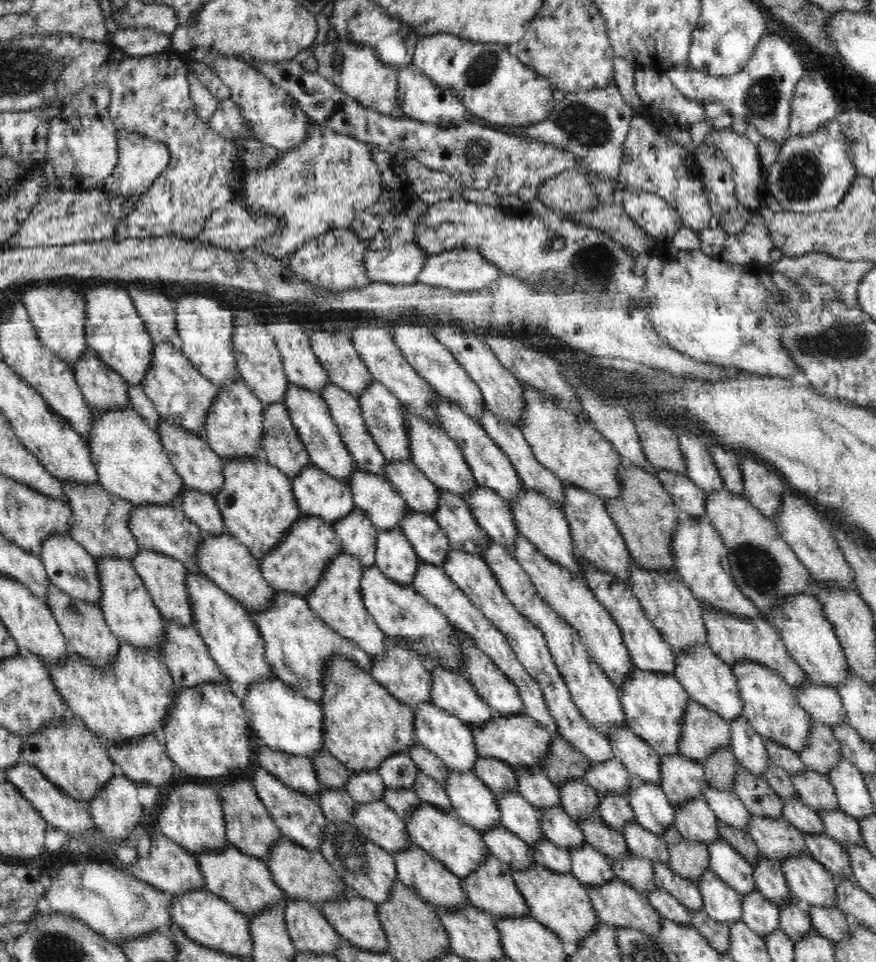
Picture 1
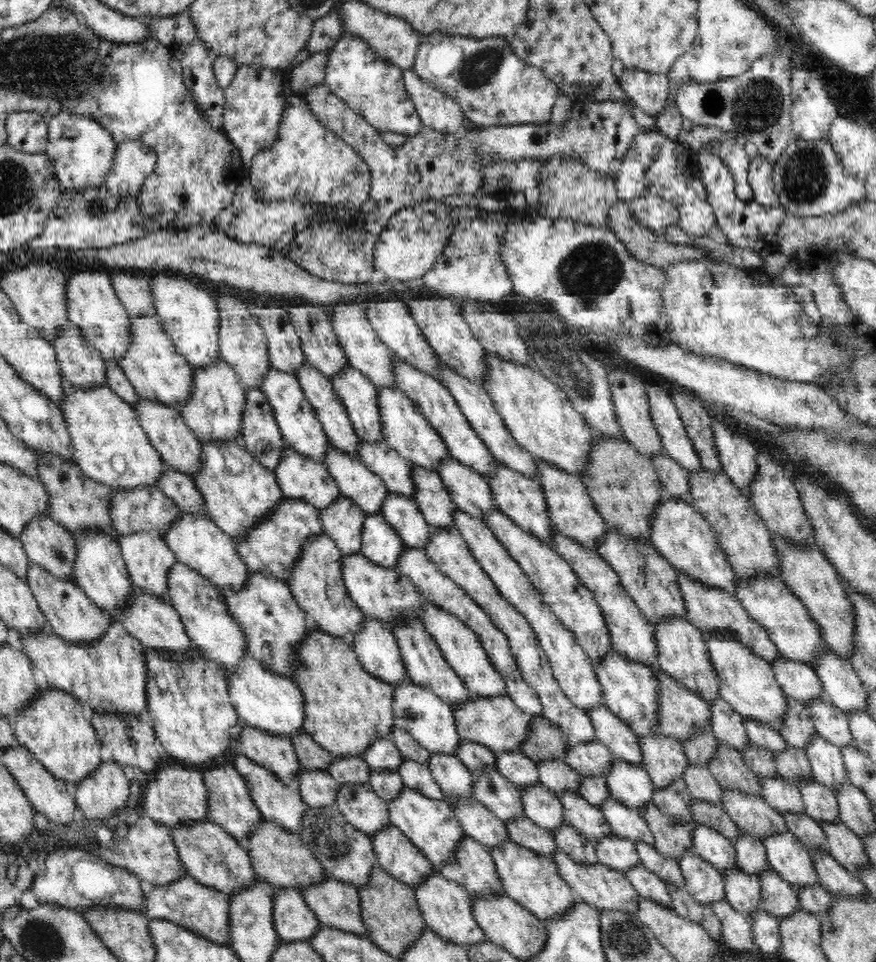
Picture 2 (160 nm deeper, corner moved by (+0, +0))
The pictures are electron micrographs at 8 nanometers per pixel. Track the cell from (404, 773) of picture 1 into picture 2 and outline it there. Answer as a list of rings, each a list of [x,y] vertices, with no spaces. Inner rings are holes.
[[[376,738],[362,757],[371,770],[379,772],[398,772],[403,759],[391,738]]]

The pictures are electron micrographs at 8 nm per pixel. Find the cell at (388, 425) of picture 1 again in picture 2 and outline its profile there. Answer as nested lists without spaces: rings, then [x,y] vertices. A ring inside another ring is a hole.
[[[346,366],[330,379],[332,388],[345,406],[354,432],[360,440],[385,441],[377,405],[377,386],[352,366]]]

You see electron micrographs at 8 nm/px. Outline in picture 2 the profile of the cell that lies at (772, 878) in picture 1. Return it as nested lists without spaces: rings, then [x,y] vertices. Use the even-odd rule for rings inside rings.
[[[741,831],[740,838],[732,841],[736,849],[736,862],[745,873],[759,876],[762,871],[772,869],[766,855],[766,847],[760,838]]]

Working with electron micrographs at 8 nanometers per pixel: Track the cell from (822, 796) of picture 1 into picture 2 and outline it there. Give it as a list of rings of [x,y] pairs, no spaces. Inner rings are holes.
[[[788,745],[784,752],[776,752],[773,756],[778,774],[785,780],[790,780],[795,786],[800,786],[800,782],[814,778],[812,765],[806,757],[805,750]]]

